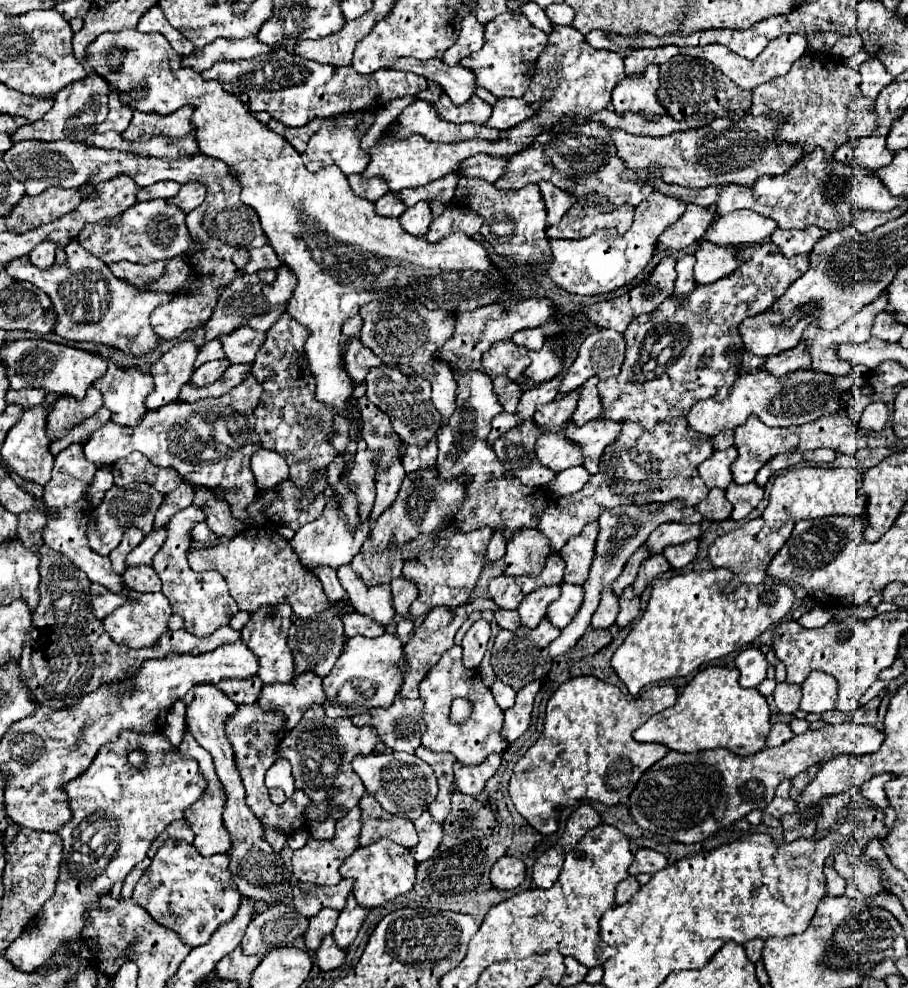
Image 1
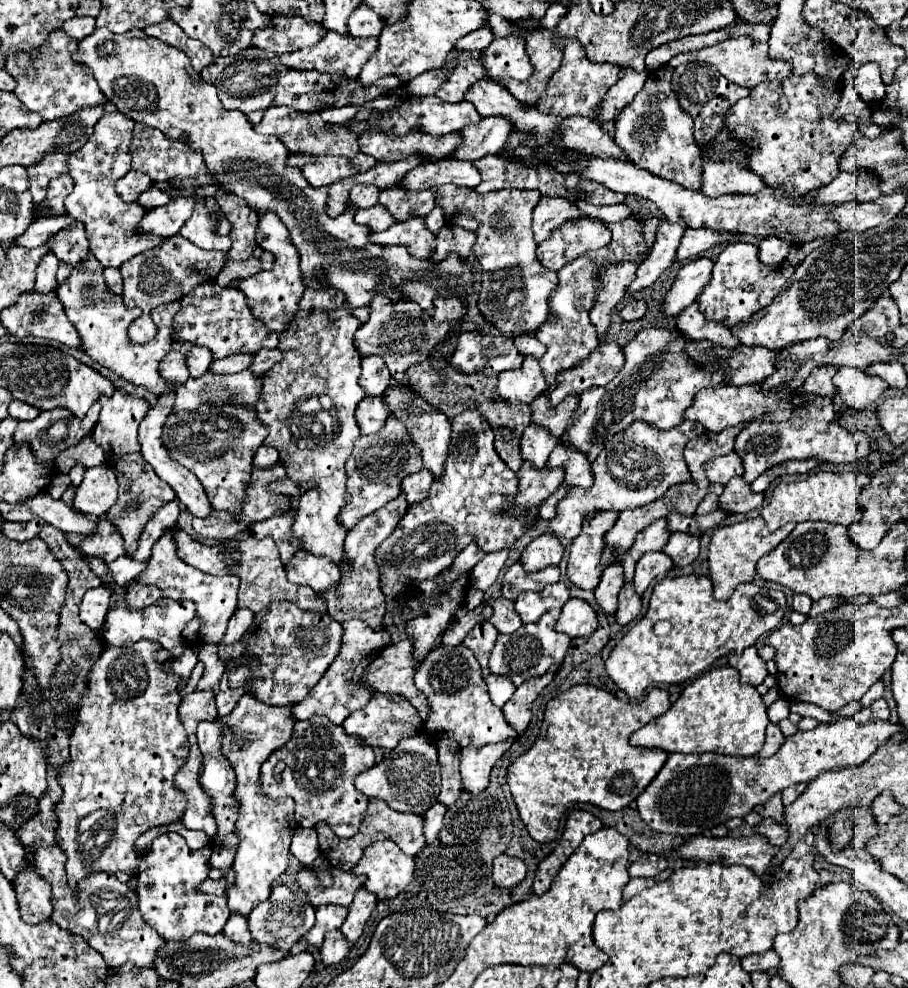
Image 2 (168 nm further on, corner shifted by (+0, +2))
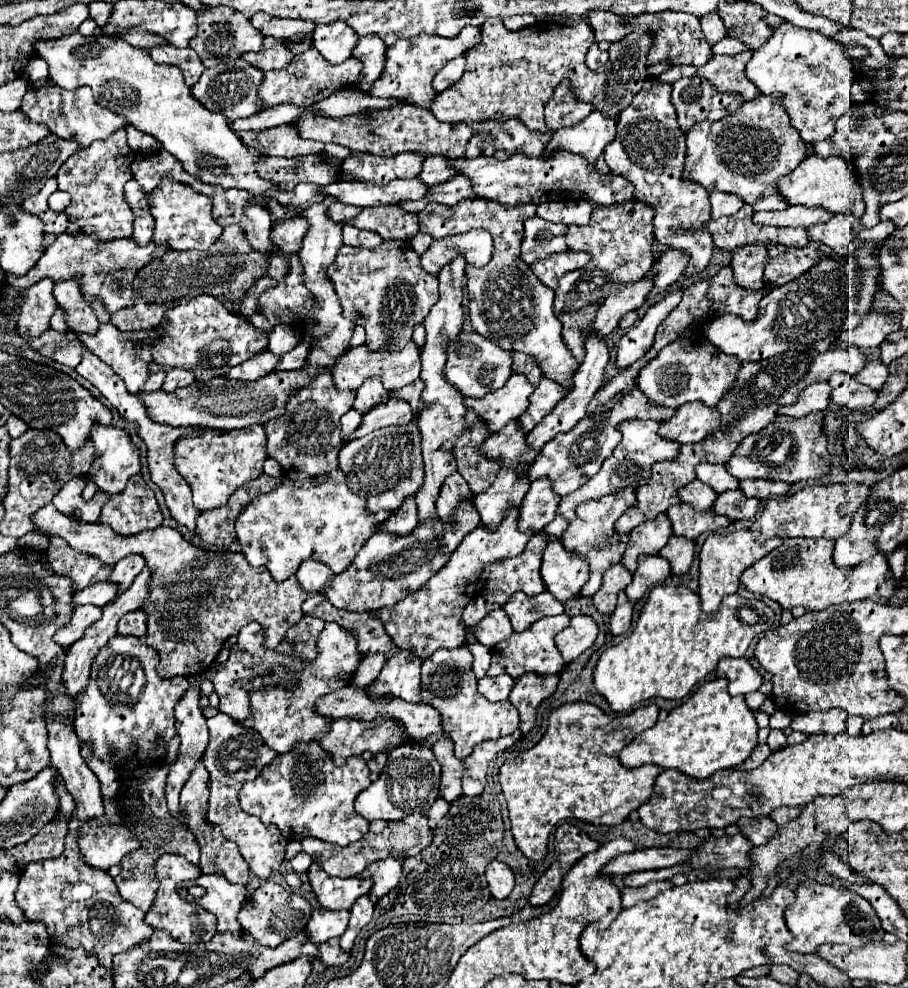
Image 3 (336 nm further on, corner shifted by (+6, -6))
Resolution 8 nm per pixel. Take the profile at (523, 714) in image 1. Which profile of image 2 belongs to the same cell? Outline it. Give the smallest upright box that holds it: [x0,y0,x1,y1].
[502,673,554,733]

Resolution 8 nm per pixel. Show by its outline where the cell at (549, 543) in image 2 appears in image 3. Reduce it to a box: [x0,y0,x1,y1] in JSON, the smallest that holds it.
[542,539,588,603]

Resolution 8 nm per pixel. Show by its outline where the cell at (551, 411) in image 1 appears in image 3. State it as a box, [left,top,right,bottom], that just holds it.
[474,463,530,531]

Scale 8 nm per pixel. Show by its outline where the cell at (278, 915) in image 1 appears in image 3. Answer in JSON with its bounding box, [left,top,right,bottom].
[238,881,312,947]

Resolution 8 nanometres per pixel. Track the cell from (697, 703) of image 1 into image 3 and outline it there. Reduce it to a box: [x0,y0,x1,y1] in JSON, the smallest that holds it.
[620,679,758,779]

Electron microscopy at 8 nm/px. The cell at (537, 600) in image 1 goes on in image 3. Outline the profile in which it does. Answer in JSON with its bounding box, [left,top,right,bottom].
[502,591,564,631]

